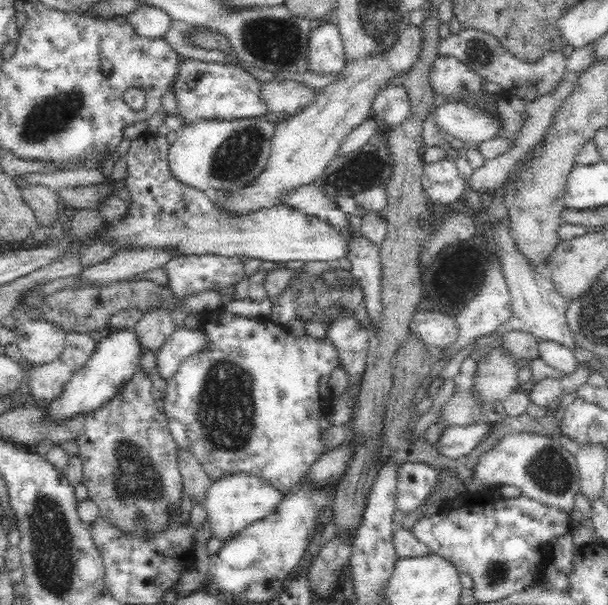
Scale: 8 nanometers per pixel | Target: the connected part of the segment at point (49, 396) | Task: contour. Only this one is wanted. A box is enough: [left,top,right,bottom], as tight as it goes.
[28,332,99,407]

